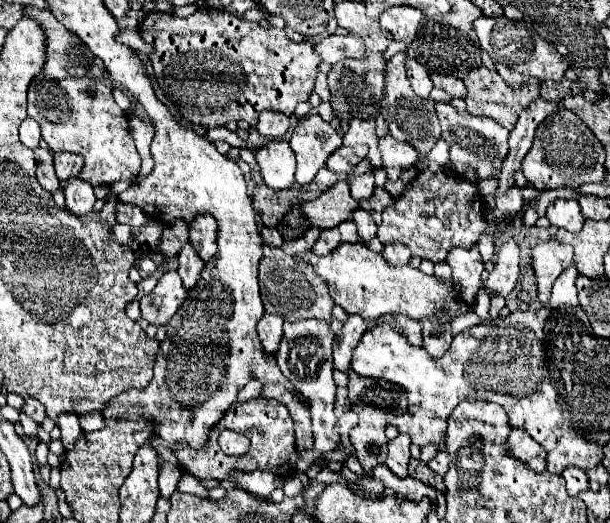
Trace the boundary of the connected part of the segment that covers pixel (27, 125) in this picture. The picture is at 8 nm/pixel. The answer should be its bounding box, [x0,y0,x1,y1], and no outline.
[19,116,41,150]

